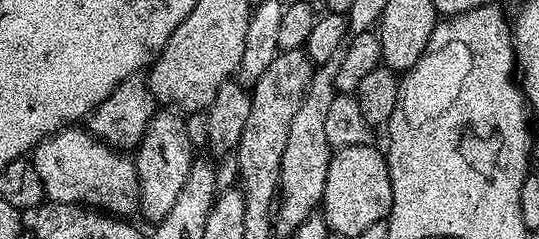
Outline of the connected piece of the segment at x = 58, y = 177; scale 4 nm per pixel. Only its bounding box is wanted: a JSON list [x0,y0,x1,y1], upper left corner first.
[31,126,141,218]

